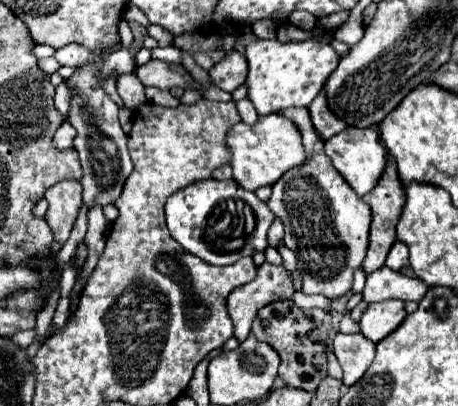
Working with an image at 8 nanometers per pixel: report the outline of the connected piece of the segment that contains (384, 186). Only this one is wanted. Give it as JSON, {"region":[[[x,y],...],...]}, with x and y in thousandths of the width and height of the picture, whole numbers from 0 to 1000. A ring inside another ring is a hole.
{"region":[[[847,379],[847,399],[843,399],[843,424],[834,424],[834,438],[825,443],[825,453],[817,458],[812,473],[803,473],[790,488],[799,502],[808,502],[812,512],[812,562],[808,562],[808,606],[799,621],[799,635],[790,645],[795,670],[817,670],[821,660],[838,655],[843,626],[856,611],[860,591],[865,591],[865,552],[878,532],[878,512],[882,512],[882,463],[869,453],[869,424],[865,424],[865,394],[860,384]]]}

